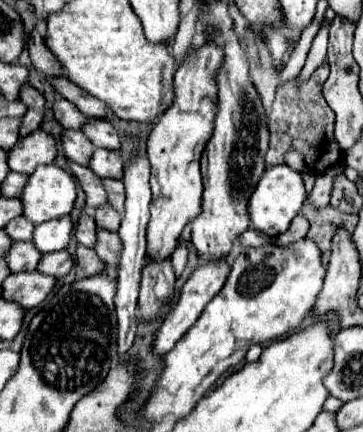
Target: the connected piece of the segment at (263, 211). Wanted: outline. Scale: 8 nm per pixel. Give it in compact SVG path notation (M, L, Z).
M287 164L271 166L271 168L265 170L255 192L251 194L249 220L257 230L261 230L269 236L279 236L289 228L291 220L299 214L299 208L303 206L305 198L307 198L307 192L305 192L305 186L303 186L303 178L297 170L293 170Z

